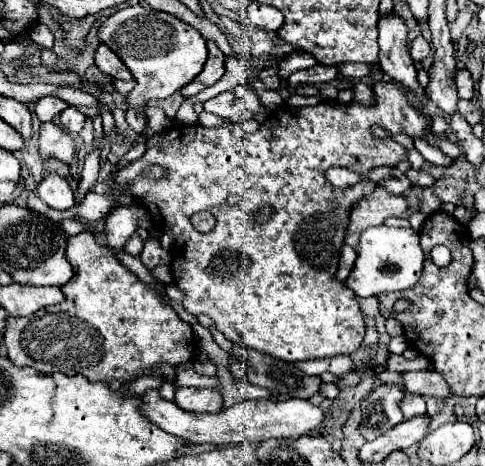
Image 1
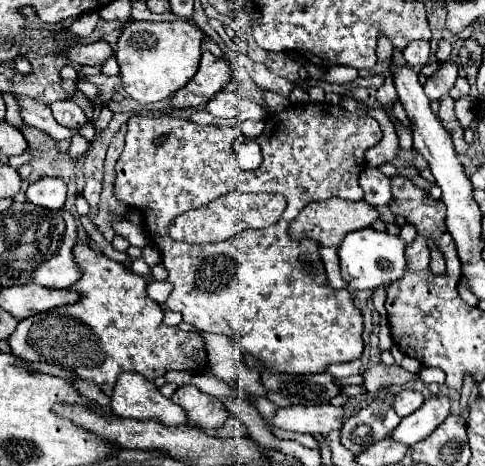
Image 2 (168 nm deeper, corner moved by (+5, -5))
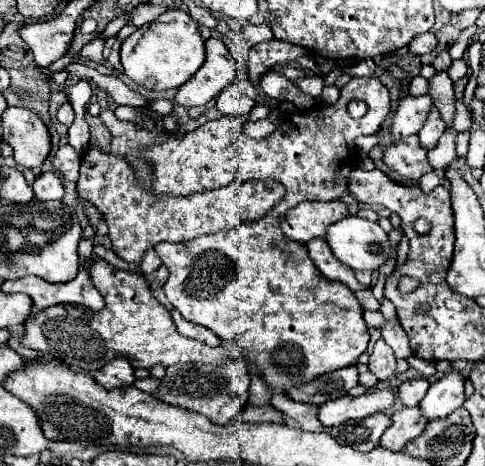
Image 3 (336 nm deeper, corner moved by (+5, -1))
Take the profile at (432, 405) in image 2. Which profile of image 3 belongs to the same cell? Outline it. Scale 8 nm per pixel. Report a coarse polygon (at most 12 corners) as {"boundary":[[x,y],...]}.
{"boundary":[[445,373],[419,403],[427,421],[447,417],[465,401],[465,377]]}

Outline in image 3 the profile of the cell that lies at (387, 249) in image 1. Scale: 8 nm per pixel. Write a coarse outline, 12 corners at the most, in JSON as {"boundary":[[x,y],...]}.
{"boundary":[[357,215],[329,227],[333,255],[379,271],[393,249],[379,223]]}

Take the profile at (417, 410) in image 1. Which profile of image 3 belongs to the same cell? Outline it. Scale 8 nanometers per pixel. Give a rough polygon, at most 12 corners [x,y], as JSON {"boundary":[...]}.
{"boundary":[[425,379],[403,381],[399,399],[405,407],[417,407],[429,389]]}

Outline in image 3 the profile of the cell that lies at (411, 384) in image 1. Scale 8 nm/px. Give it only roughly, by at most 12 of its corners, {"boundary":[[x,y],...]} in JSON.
{"boundary":[[379,339],[369,371],[387,381],[395,373],[393,349]]}

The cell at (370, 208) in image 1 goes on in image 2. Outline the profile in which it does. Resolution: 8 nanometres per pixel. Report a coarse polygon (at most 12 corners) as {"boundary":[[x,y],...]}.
{"boundary":[[365,201],[309,203],[291,223],[291,239],[339,247],[377,211]]}

